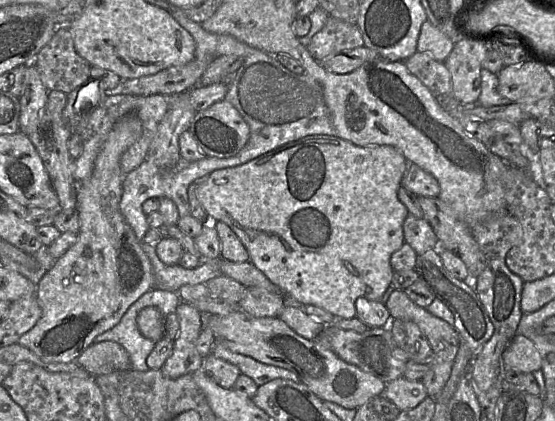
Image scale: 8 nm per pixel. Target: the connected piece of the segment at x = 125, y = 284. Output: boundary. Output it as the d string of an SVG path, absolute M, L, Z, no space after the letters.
M128 114L122 117L115 123L110 131L107 140L104 142L94 164L93 171L90 177L84 182L78 185L77 192L77 211L79 214L80 229L78 232L78 239L76 243L70 247L66 253L58 258L52 267L45 273L43 278L37 285L36 298L42 309L42 316L35 324L35 326L28 332L23 334L17 344L26 347L32 351L35 355L40 357L45 362L57 362L57 363L69 363L74 362L80 356L80 354L86 350L89 346L94 344L94 340L98 335L112 329L116 326L129 309L129 307L136 302L142 295L154 288L154 273L152 264L149 257L145 253L142 247L142 240L138 239L132 227L128 224L125 217L120 211L120 201L123 193L123 179L124 174L121 171L120 160L122 155L132 146L142 134L142 122L135 114Z

